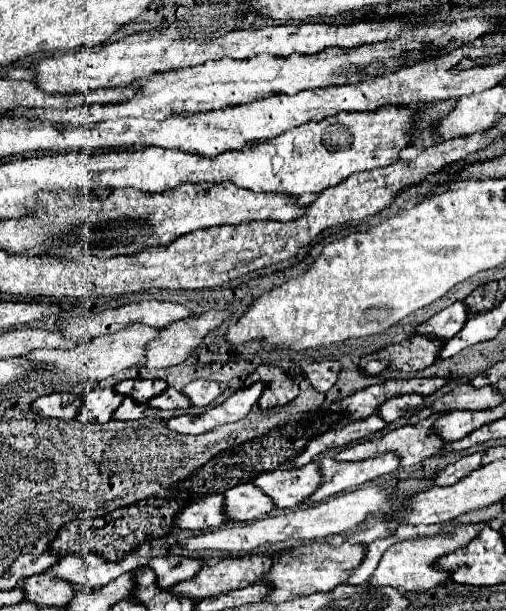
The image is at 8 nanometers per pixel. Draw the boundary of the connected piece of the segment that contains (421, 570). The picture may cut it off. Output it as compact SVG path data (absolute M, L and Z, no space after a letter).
M472 523L468 525L458 525L452 533L448 535L430 535L430 537L422 537L422 539L412 539L412 541L398 541L394 545L388 547L388 551L382 555L380 565L376 567L374 575L370 577L370 585L374 587L396 587L408 593L420 593L420 591L428 591L432 587L444 585L446 581L450 581L450 571L438 569L436 561L446 555L452 553L454 549L460 549L462 545L468 545L472 539L476 537L476 529Z

